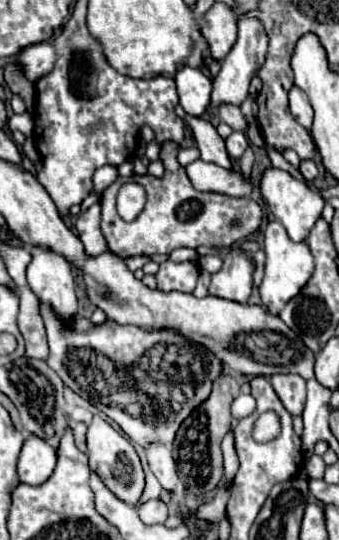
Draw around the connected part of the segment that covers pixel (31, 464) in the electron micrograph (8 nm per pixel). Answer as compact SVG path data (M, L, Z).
M27 434L17 464L19 480L31 486L39 486L49 478L49 474L53 474L55 462L57 456L53 446L49 446L43 438L35 434Z

